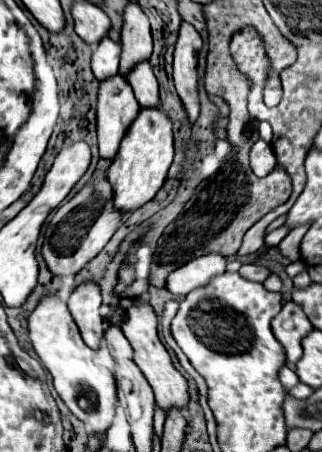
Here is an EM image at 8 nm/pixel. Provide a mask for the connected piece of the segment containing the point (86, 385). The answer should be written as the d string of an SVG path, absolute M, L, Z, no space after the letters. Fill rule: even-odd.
M43 296L39 306L29 316L31 344L53 376L53 386L69 412L87 428L111 428L115 420L117 382L109 368L99 364L97 352L81 342L81 334L67 310L67 304L57 296Z

